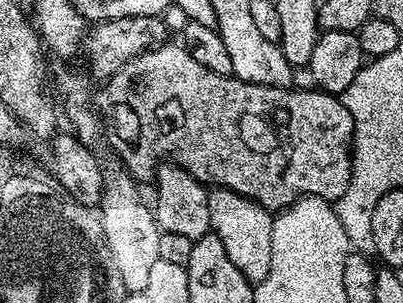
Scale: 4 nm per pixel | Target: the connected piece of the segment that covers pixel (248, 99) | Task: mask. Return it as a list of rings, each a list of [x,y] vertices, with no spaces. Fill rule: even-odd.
[[[170,45],[155,46],[153,50],[146,50],[142,54],[137,54],[135,58],[128,60],[128,64],[124,64],[115,74],[110,75],[101,83],[102,91],[98,94],[96,110],[104,123],[105,137],[106,134],[110,137],[111,148],[118,153],[118,158],[122,161],[119,163],[130,173],[131,178],[143,180],[142,178],[151,177],[150,179],[153,179],[159,167],[169,160],[173,165],[187,170],[197,182],[210,188],[223,186],[232,192],[240,192],[244,197],[252,199],[253,202],[259,202],[264,209],[271,212],[283,211],[287,206],[293,205],[295,201],[305,195],[335,200],[345,194],[351,176],[354,118],[350,114],[350,109],[343,104],[341,97],[328,94],[326,91],[317,88],[311,90],[276,88],[275,86],[261,86],[251,82],[242,82],[233,76],[225,78],[216,72],[208,72],[208,68],[204,68],[204,64],[192,60],[192,56],[186,51],[185,45]]]

